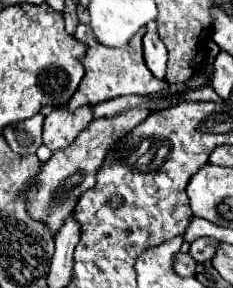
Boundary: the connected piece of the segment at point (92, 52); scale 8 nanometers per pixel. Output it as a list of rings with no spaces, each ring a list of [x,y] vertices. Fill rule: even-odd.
[[[144,29],[130,41],[128,47],[124,49],[108,49],[100,43],[90,45],[86,49],[86,55],[82,59],[82,65],[86,69],[86,75],[78,87],[78,91],[72,95],[70,103],[68,103],[68,111],[76,111],[82,105],[96,105],[102,101],[110,101],[116,99],[120,95],[128,95],[128,93],[158,93],[158,91],[166,91],[168,83],[164,79],[156,79],[146,63],[144,63],[144,55],[142,55],[142,35]]]

